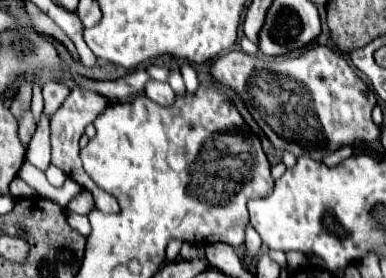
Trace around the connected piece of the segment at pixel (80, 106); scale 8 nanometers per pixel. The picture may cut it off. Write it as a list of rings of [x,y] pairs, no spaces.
[[[74,88],[70,92],[70,96],[66,98],[66,102],[62,104],[60,112],[56,112],[50,120],[50,140],[52,140],[52,164],[56,164],[60,170],[64,170],[64,174],[68,178],[72,178],[74,182],[78,182],[84,190],[92,192],[94,194],[94,200],[96,200],[96,208],[104,214],[112,214],[112,212],[118,212],[118,202],[114,196],[110,196],[108,192],[104,192],[100,186],[96,186],[90,176],[84,172],[82,168],[82,160],[80,160],[80,146],[78,146],[78,140],[80,136],[84,134],[84,128],[88,124],[92,124],[96,120],[96,116],[100,116],[104,112],[104,108],[108,106],[108,100],[100,94],[94,94],[86,88]]]

